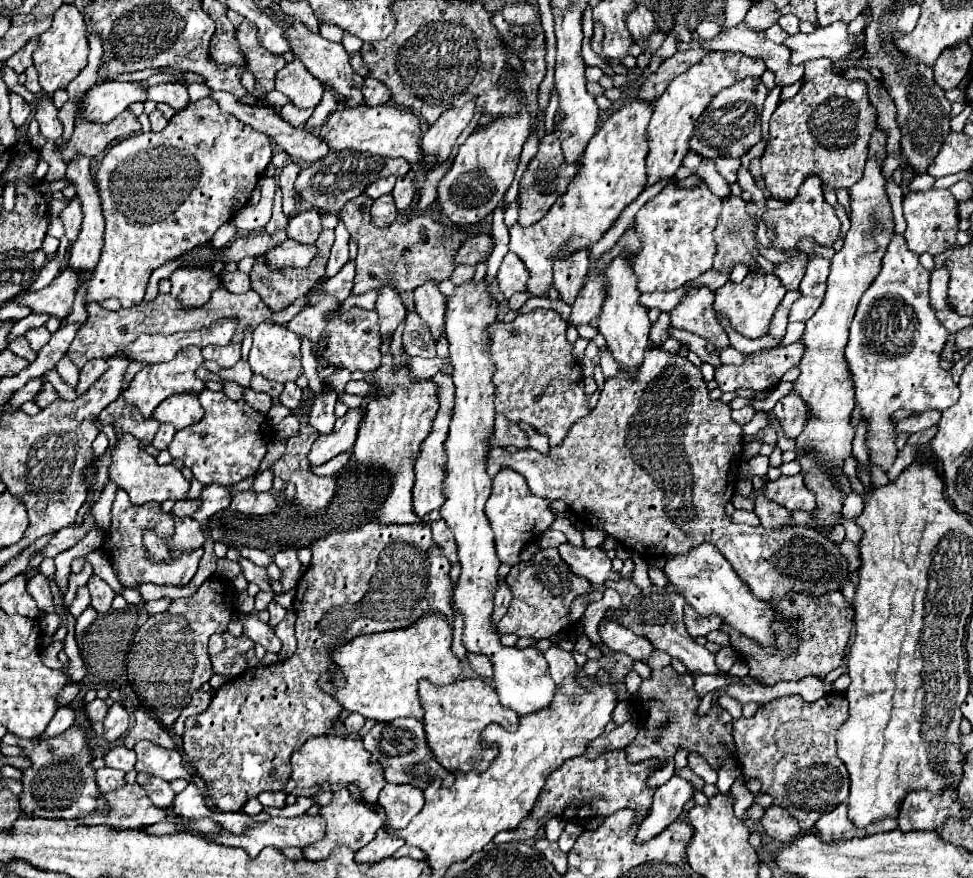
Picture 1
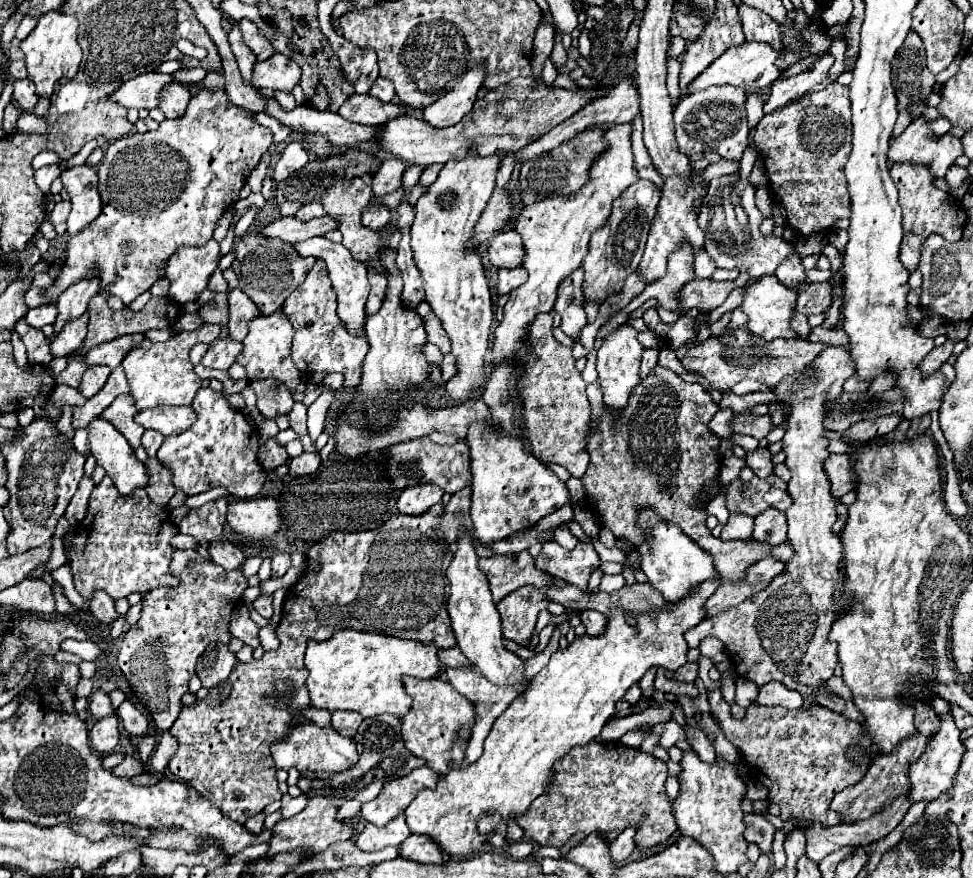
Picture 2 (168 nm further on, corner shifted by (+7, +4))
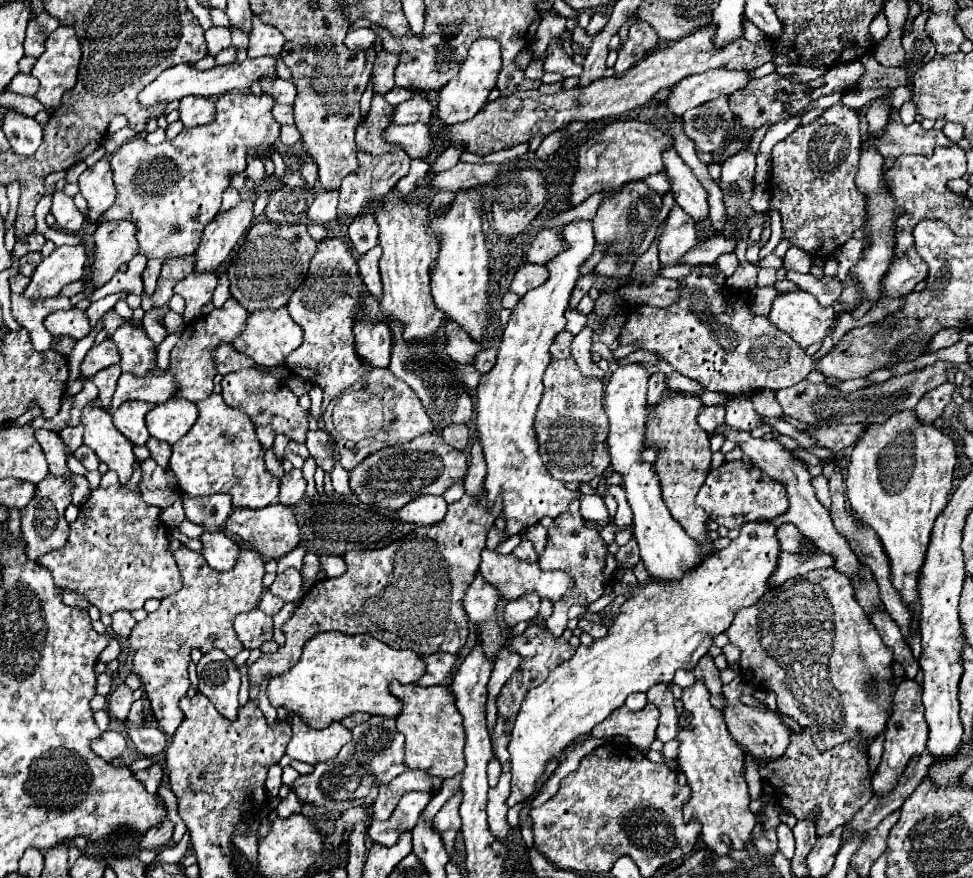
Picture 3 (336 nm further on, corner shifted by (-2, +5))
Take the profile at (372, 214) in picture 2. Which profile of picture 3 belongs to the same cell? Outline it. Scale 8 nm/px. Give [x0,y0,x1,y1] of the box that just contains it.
[348,213,378,255]

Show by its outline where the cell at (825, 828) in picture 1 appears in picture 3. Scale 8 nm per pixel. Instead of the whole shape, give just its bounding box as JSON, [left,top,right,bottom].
[872,677,928,793]

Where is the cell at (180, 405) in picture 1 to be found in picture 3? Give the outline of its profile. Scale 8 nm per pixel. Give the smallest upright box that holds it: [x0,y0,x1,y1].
[146,399,198,445]

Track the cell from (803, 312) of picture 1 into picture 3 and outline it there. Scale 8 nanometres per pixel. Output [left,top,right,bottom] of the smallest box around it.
[786,271,842,307]

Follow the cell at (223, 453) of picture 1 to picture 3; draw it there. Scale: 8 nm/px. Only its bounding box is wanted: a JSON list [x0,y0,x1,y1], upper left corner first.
[170,393,280,509]

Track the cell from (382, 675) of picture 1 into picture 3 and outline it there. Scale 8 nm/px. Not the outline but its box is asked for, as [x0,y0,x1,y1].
[266,633,424,729]

